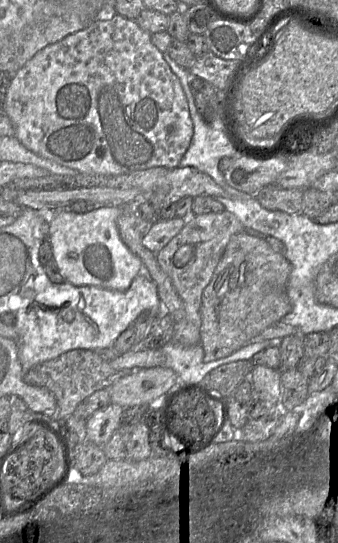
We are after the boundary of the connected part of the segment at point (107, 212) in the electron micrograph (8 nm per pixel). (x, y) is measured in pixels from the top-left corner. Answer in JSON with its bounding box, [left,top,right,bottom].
[48,206,143,291]

